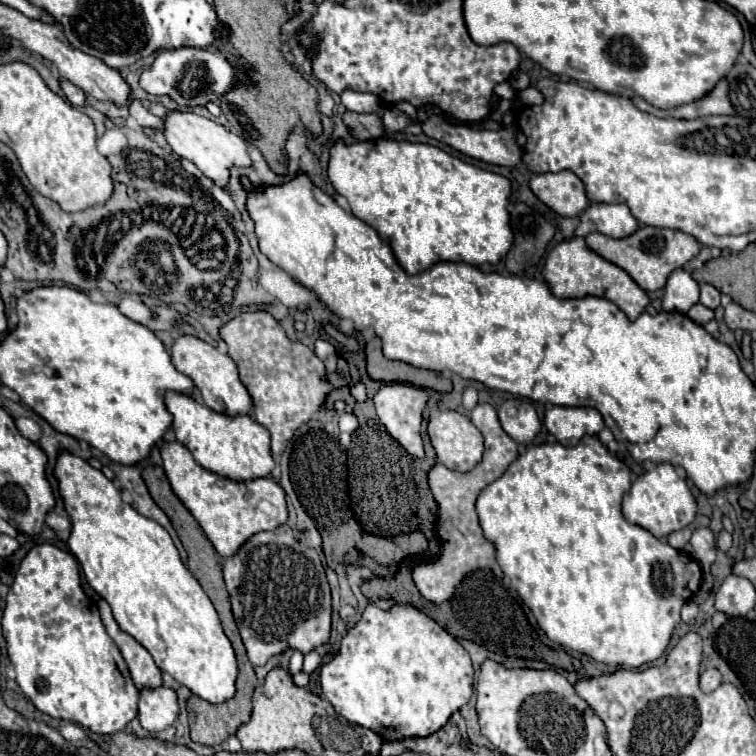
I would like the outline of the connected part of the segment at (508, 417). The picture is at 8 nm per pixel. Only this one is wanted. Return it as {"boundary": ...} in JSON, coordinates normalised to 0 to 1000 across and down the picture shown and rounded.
{"boundary":[[[692,528],[668,530],[660,538],[660,557],[668,573],[689,589],[700,589],[716,570],[716,557],[710,552],[710,544],[700,530]]]}

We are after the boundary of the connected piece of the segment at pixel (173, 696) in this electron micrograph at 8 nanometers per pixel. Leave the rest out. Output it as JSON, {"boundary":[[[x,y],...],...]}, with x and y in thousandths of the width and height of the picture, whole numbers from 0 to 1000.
{"boundary":[[[192,911],[184,922],[184,954],[187,959],[200,967],[210,970],[218,962],[229,959],[237,946],[234,917],[229,911]]]}

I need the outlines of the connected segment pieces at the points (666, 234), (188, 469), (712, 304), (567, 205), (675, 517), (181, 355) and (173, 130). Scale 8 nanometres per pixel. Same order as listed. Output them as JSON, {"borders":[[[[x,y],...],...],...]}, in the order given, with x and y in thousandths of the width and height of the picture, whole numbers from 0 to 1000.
{"borders":[[[[848,300],[840,311],[829,316],[808,316],[798,308],[779,308],[774,313],[776,327],[795,337],[798,343],[813,348],[824,358],[832,361],[832,366],[851,382],[851,385],[869,385],[880,380],[882,366],[893,358],[901,356],[909,345],[914,345],[925,335],[925,321],[919,319],[917,311],[901,308],[901,306],[888,306],[888,303],[864,303],[864,300]]],[[[234,583],[221,586],[213,594],[213,604],[216,604],[221,634],[231,655],[261,687],[269,705],[274,708],[274,713],[282,718],[282,724],[287,726],[292,737],[298,739],[308,737],[311,726],[321,724],[321,716],[327,716],[332,708],[345,702],[358,702],[380,692],[377,652],[364,634],[351,631],[351,634],[337,634],[327,639],[303,636],[261,615],[250,594]]],[[[927,377],[927,401],[933,403],[933,406],[938,406],[938,409],[948,409],[951,406],[951,393],[954,393],[954,388],[943,380],[943,377]]],[[[755,226],[718,229],[702,237],[702,253],[734,282],[745,287],[761,287],[776,276],[779,263],[771,239]]],[[[874,612],[864,623],[845,628],[835,642],[832,652],[827,652],[824,657],[824,684],[832,692],[856,700],[872,713],[909,697],[919,687],[919,676],[922,676],[922,668],[914,649],[906,634],[898,631],[898,626],[888,612]]],[[[242,443],[242,446],[231,448],[231,454],[226,459],[226,475],[229,475],[229,483],[239,493],[250,496],[258,504],[258,512],[261,512],[266,528],[271,530],[271,536],[276,541],[282,541],[284,546],[300,549],[300,552],[332,549],[332,544],[335,544],[335,525],[329,522],[327,512],[319,507],[316,488],[313,488],[311,478],[303,470],[290,467],[282,456],[261,448],[261,446]]],[[[229,147],[221,149],[218,157],[218,181],[226,192],[226,197],[237,208],[247,208],[261,218],[261,224],[282,239],[284,247],[300,250],[303,231],[308,221],[332,221],[335,213],[329,208],[329,192],[311,176],[300,173],[292,163],[284,163],[282,157],[250,149],[250,147]]]]}

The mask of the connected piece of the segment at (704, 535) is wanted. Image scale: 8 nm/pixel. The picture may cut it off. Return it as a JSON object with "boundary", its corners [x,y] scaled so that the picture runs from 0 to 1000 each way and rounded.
{"boundary":[[[938,697],[919,700],[917,710],[911,716],[919,726],[919,742],[927,747],[927,753],[935,758],[940,745],[946,742],[946,708],[940,705]]]}

